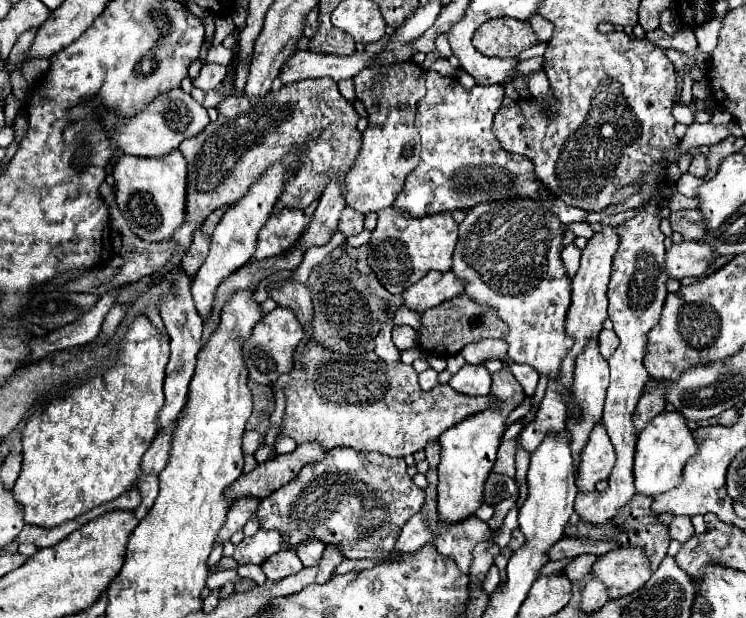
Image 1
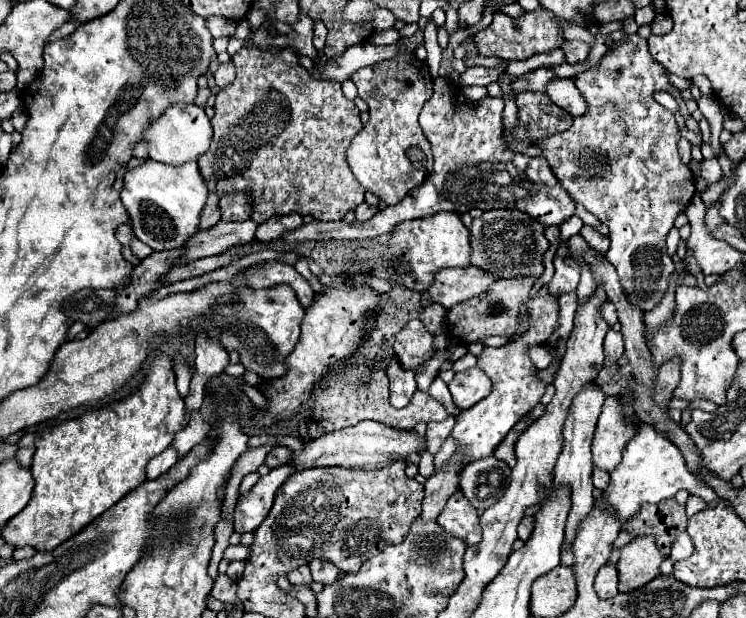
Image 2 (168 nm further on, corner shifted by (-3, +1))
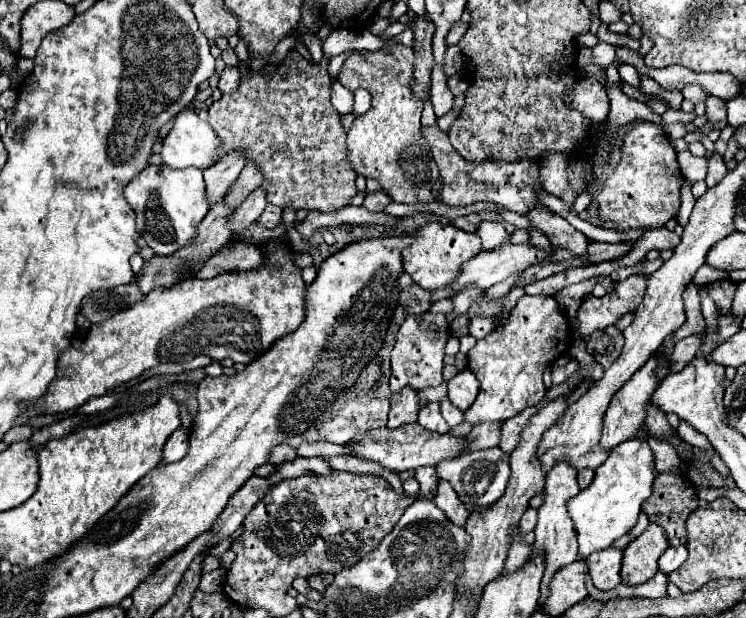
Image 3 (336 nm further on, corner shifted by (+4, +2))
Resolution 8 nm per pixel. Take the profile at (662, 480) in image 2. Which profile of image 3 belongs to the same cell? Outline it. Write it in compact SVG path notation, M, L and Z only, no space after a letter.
M633 438L615 446L609 458L595 470L593 482L567 502L567 512L579 542L579 560L609 548L617 538L627 534L641 512L641 504L651 496L655 480L655 456L645 440Z

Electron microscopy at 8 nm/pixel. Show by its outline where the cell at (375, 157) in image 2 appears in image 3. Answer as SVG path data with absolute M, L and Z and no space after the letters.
M385 42L383 48L375 50L375 52L353 52L337 80L349 88L365 88L371 92L371 108L363 114L357 116L349 134L347 134L347 154L349 154L349 162L353 164L353 170L357 174L363 174L365 178L375 178L379 180L381 188L389 192L389 196L393 198L393 202L401 202L401 204L429 204L429 202L439 202L439 190L443 188L443 182L439 178L439 170L435 166L435 160L431 158L427 140L421 134L421 112L423 112L423 102L419 102L411 88L411 74L413 74L413 64L415 64L415 56L413 56L413 48L407 48L399 42Z

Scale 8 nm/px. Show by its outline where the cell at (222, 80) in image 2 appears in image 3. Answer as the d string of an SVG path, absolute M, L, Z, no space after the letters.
M225 68L221 78L219 78L219 90L221 94L231 94L239 88L239 82L241 82L241 70L239 68Z

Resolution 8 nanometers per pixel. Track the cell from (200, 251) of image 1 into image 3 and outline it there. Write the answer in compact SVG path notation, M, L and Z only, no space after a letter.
M231 150L231 154L223 156L219 162L203 170L207 196L211 198L211 204L217 204L227 194L227 190L233 186L239 172L243 170L245 162L247 162L247 154L243 154L243 150Z

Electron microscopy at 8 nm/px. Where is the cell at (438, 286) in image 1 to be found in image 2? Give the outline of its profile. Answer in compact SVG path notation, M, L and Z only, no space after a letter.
M472 265L462 269L442 269L436 273L434 283L428 289L428 299L450 309L452 305L484 293L492 285L492 281L494 275Z

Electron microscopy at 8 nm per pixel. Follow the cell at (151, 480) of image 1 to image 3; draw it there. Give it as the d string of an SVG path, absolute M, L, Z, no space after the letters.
M179 426L167 440L165 448L163 448L163 462L161 464L171 464L171 462L177 462L181 460L189 450L189 432Z

